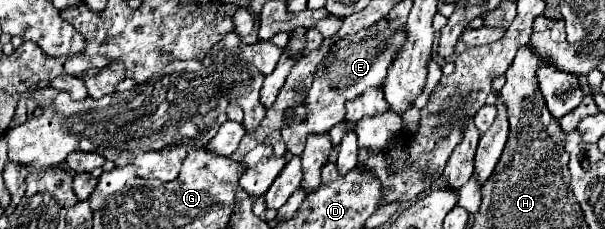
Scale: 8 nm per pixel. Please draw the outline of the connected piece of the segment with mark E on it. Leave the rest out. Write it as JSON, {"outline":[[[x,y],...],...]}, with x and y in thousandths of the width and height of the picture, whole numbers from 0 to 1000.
{"outline":[[[635,79],[608,131],[595,131],[585,157],[559,175],[549,201],[545,236],[526,279],[506,445],[483,472],[479,515],[469,524],[466,603],[476,638],[476,664],[486,681],[496,681],[502,655],[506,603],[512,585],[542,585],[549,550],[569,528],[572,445],[595,419],[605,384],[628,376],[635,358],[638,306],[651,262],[651,245],[658,236],[658,218],[664,210],[668,175],[671,175],[671,131],[651,140]]]}

